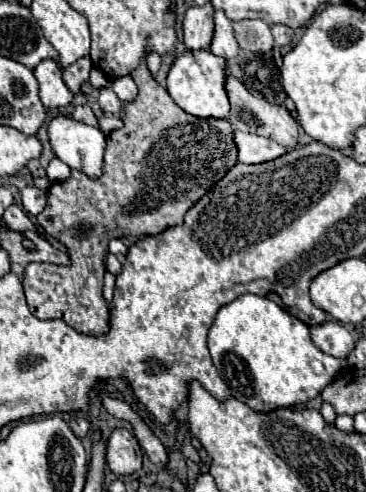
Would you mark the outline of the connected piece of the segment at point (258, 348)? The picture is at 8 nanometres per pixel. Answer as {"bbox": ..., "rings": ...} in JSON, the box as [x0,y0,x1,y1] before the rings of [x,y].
{"bbox":[208,293,348,413],"rings":[[[252,293],[220,307],[208,329],[208,349],[230,395],[262,413],[306,403],[348,369],[345,360],[322,353],[312,343],[306,323]]]}

